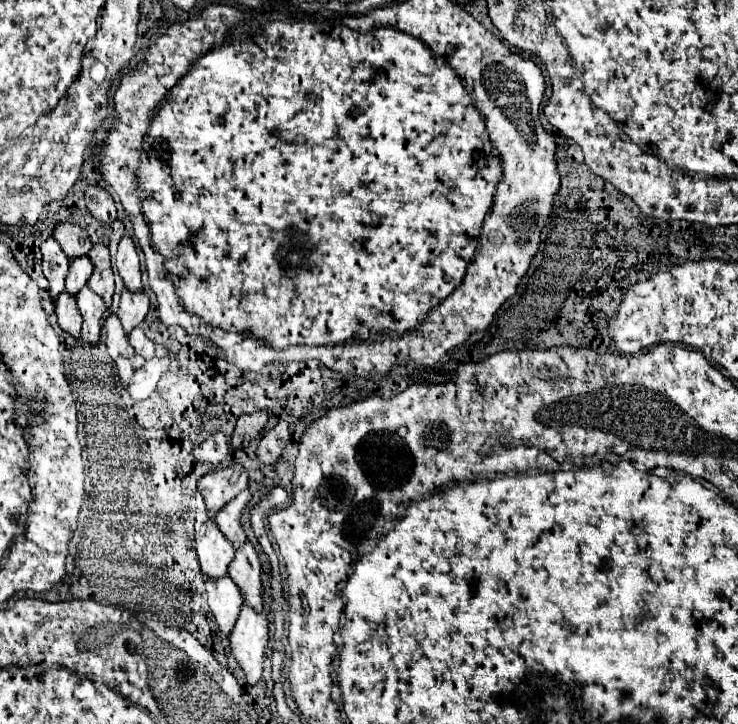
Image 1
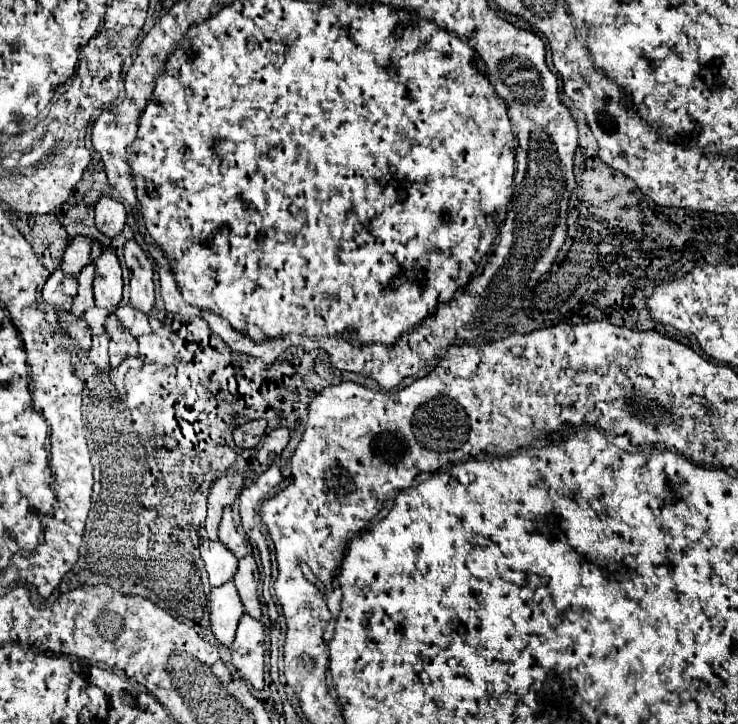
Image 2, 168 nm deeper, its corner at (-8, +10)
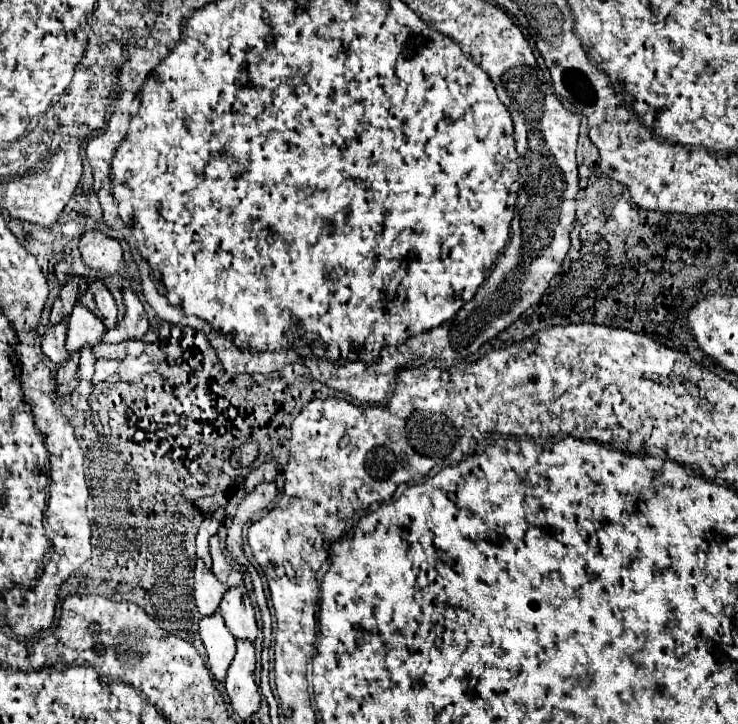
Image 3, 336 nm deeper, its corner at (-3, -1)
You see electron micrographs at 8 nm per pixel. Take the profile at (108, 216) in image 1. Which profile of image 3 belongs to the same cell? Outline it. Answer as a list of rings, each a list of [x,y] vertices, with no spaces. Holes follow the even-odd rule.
[[[89,231],[79,243],[83,263],[103,275],[115,275],[123,265],[123,251],[115,239],[105,237],[101,231]]]

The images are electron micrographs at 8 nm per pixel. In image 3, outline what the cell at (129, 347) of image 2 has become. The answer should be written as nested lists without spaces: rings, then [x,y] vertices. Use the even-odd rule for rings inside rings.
[[[97,361],[95,363],[95,375],[93,375],[93,385],[105,381],[109,375],[115,375],[119,369],[119,361]]]

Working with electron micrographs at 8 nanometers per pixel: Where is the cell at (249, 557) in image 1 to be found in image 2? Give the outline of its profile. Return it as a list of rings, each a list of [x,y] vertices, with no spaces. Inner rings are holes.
[[[248,554],[238,562],[238,570],[232,578],[238,588],[238,594],[242,598],[244,612],[254,618],[262,616],[262,604],[258,600],[258,576],[260,576],[260,572],[256,566],[256,558],[252,554]]]

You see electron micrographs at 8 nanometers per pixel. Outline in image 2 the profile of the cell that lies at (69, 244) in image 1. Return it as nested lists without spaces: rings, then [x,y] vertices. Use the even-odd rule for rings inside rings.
[[[74,236],[62,256],[62,268],[66,274],[78,274],[86,264],[94,262],[102,252],[102,244],[88,236]]]

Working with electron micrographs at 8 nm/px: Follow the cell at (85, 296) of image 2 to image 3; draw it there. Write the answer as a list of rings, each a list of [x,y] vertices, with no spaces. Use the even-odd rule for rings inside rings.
[[[81,303],[75,305],[69,317],[69,331],[67,331],[67,351],[79,353],[83,347],[95,347],[101,343],[105,335],[103,323]]]

